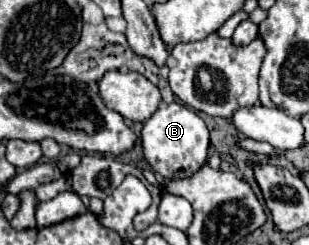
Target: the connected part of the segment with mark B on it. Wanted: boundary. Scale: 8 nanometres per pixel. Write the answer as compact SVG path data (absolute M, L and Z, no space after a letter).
M173 102L161 106L141 128L139 144L143 148L143 156L153 168L153 172L161 174L167 180L187 178L195 174L207 162L209 150L209 130L205 122L185 104Z

